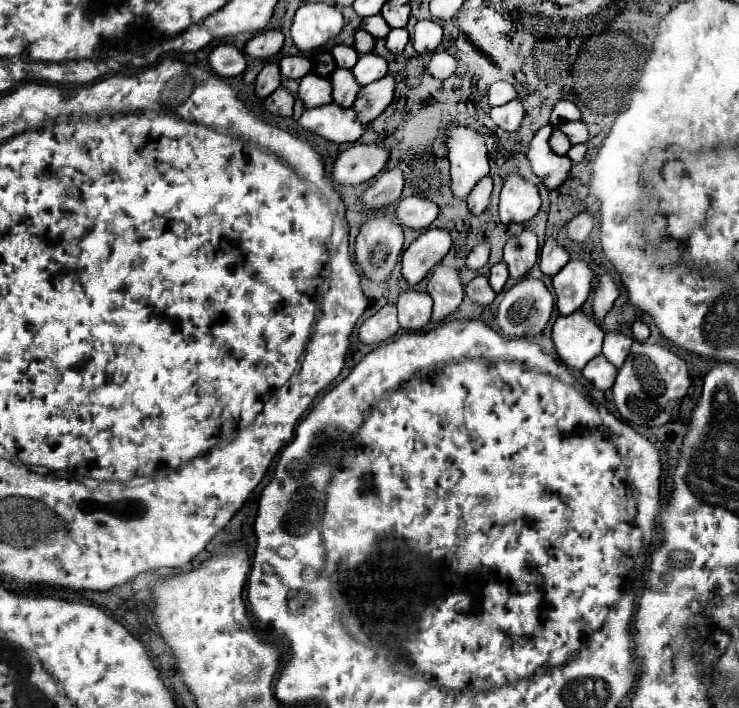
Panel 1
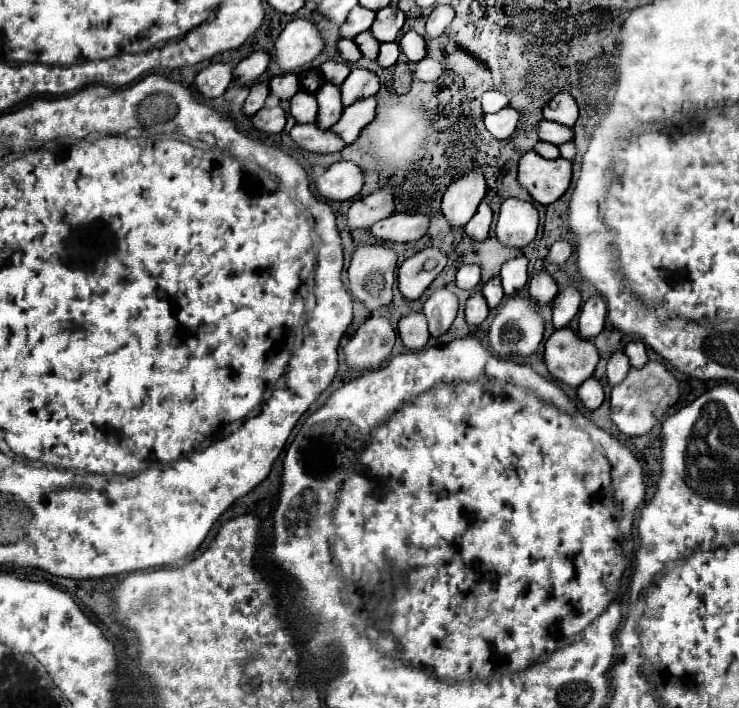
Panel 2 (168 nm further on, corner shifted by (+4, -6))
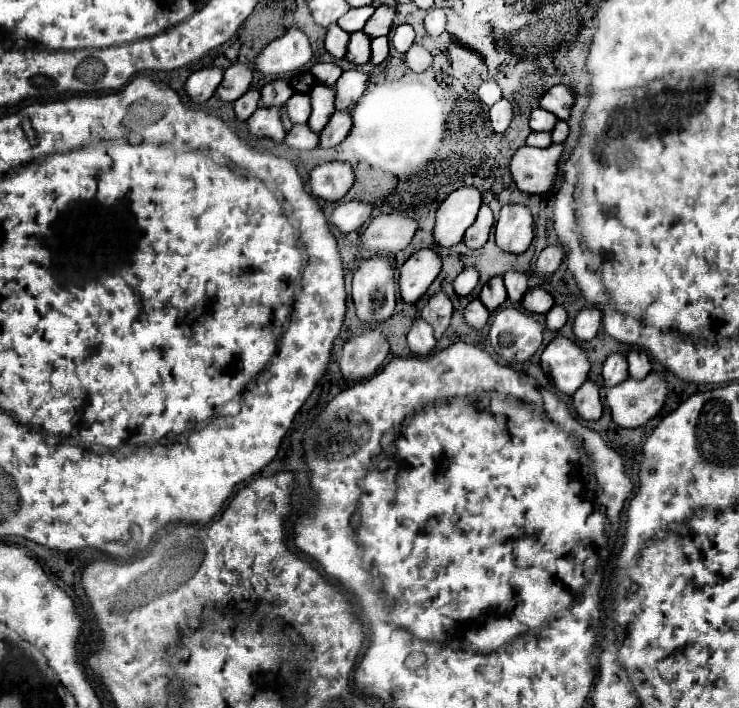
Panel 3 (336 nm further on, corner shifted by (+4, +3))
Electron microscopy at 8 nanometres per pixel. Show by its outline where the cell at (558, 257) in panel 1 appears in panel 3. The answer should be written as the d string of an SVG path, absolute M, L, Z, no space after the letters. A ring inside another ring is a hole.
M536 286L536 288L530 288L524 298L522 298L522 306L528 310L528 312L536 312L536 314L546 314L552 306L554 306L554 298L548 290Z

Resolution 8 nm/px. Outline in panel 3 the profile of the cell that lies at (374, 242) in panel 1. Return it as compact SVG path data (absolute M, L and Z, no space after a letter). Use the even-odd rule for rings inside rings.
M370 256L358 264L352 276L352 300L356 314L368 324L380 324L394 312L396 282L392 262L386 256Z

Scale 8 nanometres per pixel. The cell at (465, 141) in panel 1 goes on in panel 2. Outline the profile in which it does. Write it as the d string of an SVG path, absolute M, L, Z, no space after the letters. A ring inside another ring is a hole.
M470 169L464 177L450 183L444 199L442 213L452 227L464 227L474 217L480 201L486 195L486 181L478 169Z

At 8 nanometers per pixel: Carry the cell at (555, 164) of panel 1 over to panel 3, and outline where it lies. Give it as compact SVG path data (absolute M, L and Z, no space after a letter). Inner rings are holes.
M552 144L548 148L518 148L510 162L510 172L516 186L528 194L548 194L558 178L562 152L564 144Z

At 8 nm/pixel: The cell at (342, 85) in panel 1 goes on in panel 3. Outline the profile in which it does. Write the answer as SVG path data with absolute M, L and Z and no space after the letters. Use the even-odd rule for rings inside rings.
M316 84L310 90L312 114L308 118L308 124L310 124L310 128L314 128L314 132L322 132L322 128L328 124L330 116L336 112L334 98L336 98L334 88L328 88L324 84Z

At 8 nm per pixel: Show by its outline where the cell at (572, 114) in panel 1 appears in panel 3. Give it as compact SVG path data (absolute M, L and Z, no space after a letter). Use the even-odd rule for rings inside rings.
M558 84L558 86L552 86L540 100L540 106L544 110L550 110L552 114L556 114L560 120L568 120L570 118L570 110L574 106L574 100L576 100L576 94L570 86L566 84Z

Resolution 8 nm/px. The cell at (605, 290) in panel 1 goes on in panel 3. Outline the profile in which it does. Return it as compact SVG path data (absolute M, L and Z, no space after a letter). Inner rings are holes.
M588 306L580 310L580 314L574 320L574 334L578 340L592 340L600 328L602 314L596 306Z

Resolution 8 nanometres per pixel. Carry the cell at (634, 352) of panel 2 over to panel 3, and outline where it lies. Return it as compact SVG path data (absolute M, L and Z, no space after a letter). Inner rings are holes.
M632 348L632 350L628 352L628 366L630 366L630 368L628 368L630 376L640 378L640 380L652 370L652 364L650 364L648 354L642 352L640 348Z

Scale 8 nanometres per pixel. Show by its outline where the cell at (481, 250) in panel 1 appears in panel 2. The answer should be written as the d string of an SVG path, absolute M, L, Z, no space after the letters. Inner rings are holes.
M464 265L456 273L456 285L460 289L472 291L480 283L480 267L478 265Z

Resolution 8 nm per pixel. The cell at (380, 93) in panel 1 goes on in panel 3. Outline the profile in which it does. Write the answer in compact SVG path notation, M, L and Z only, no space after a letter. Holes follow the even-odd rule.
M334 112L326 128L320 132L320 148L332 148L340 144L352 128L350 112Z

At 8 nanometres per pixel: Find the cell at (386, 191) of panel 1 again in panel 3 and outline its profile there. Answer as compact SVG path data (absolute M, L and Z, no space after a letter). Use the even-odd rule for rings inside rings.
M352 200L352 202L342 202L336 206L336 210L330 216L332 226L336 226L342 232L352 232L358 230L372 214L372 204Z

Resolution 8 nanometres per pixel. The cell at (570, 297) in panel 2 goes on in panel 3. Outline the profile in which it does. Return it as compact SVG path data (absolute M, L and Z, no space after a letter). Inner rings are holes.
M552 306L550 310L548 310L548 316L546 316L546 324L548 324L548 328L552 330L552 332L558 332L564 324L566 324L566 318L568 318L568 312L566 312L566 308L564 306Z

